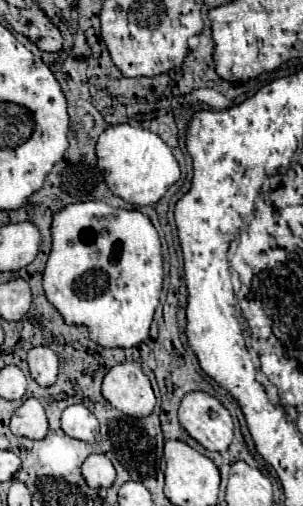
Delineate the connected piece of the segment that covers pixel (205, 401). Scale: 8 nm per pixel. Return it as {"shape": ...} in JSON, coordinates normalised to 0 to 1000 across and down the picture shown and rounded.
{"shape":[[[614,777],[594,796],[587,824],[614,856],[686,891],[746,891],[772,868],[759,816],[686,777]]]}

